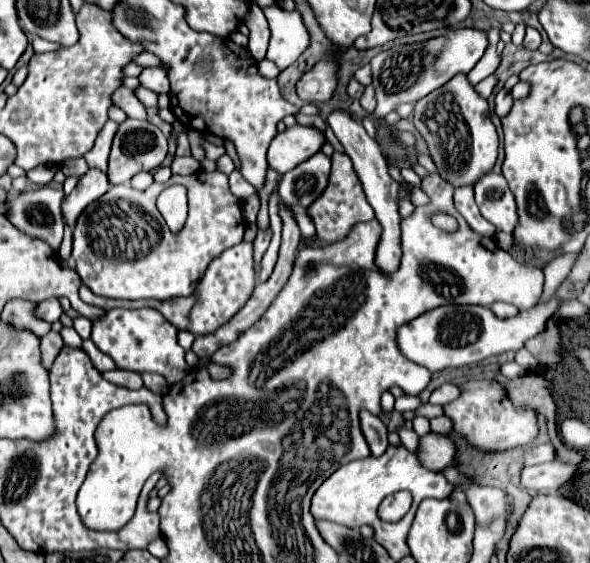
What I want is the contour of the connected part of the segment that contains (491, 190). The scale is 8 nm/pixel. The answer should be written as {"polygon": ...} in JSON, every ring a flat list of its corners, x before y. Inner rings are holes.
{"polygon":[[486,173,474,187,476,205,484,219,488,219,498,231,514,233,518,227,518,213,514,195,504,175]]}

